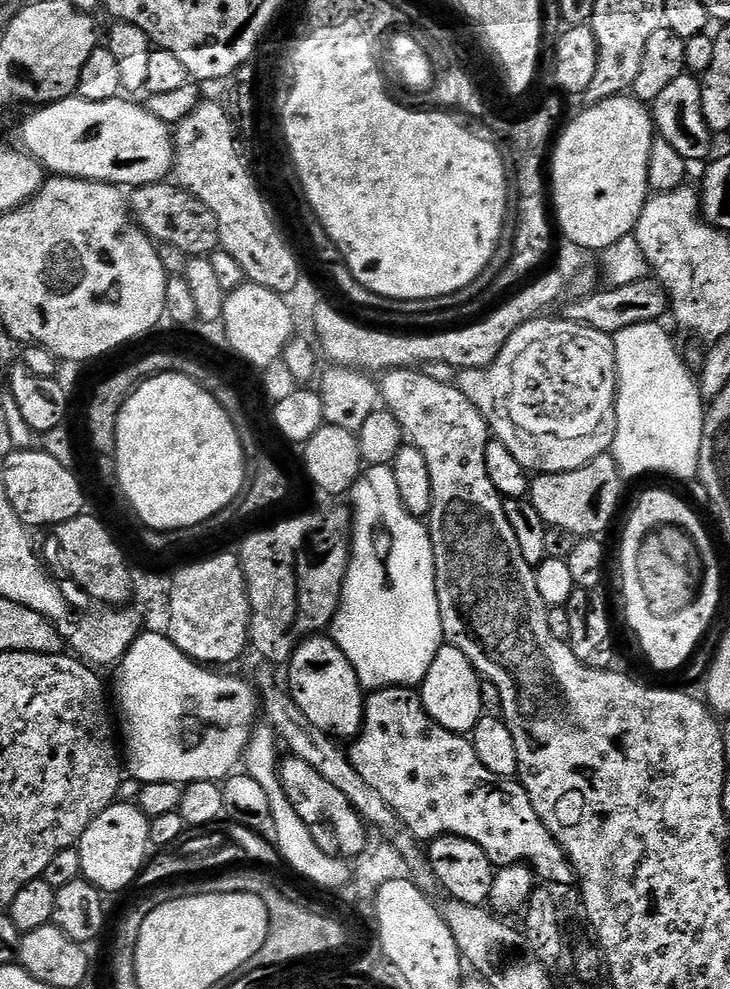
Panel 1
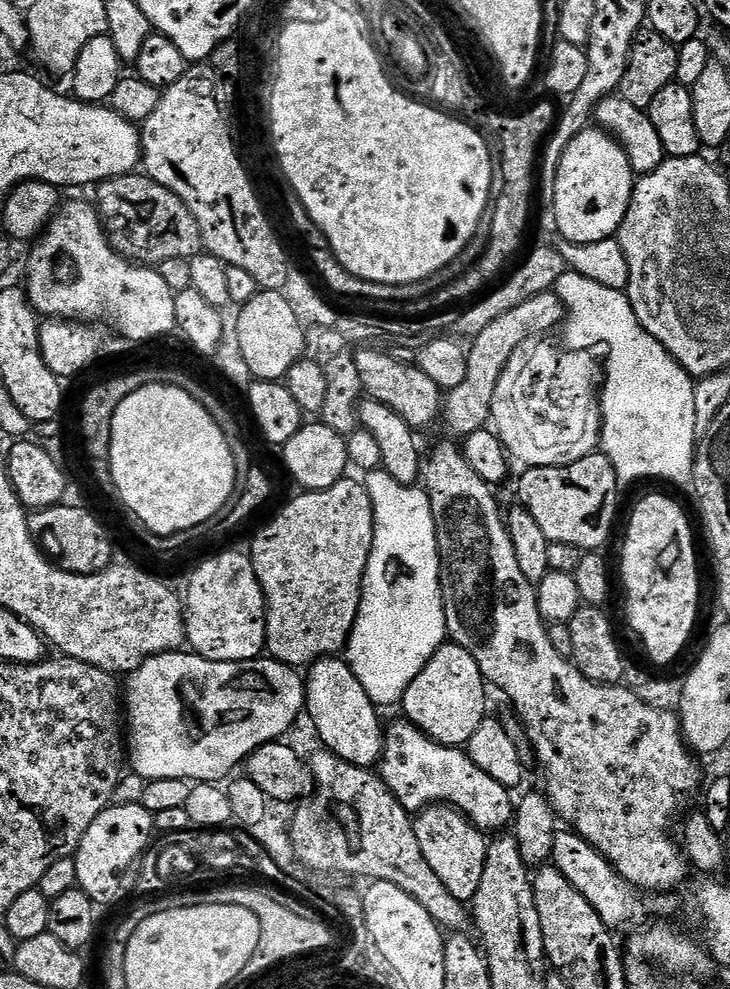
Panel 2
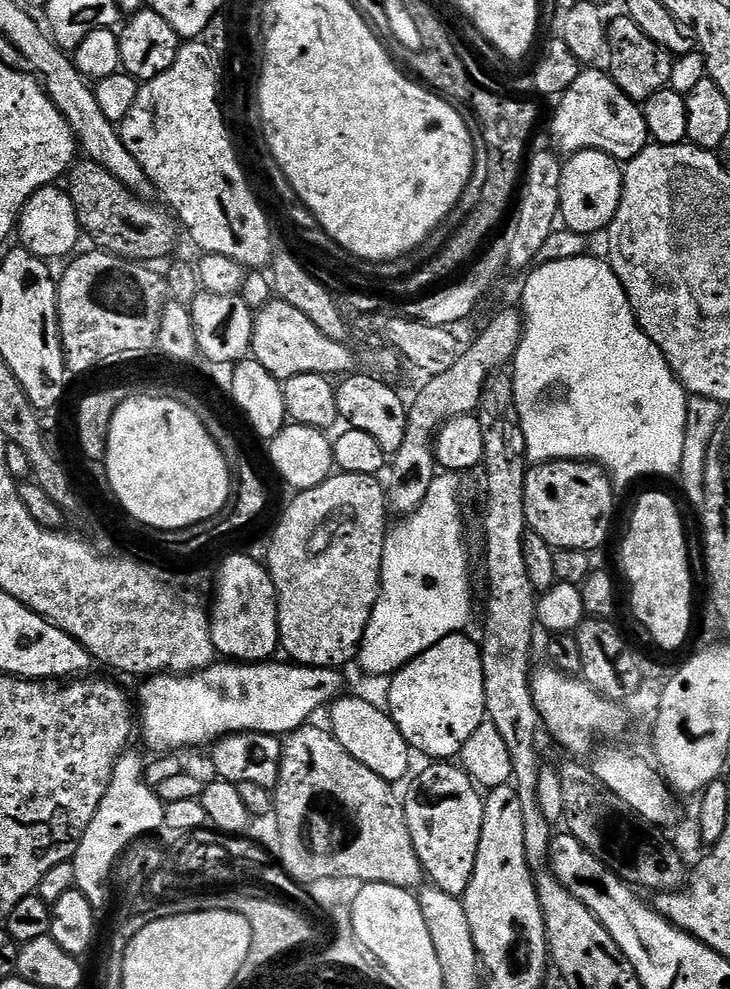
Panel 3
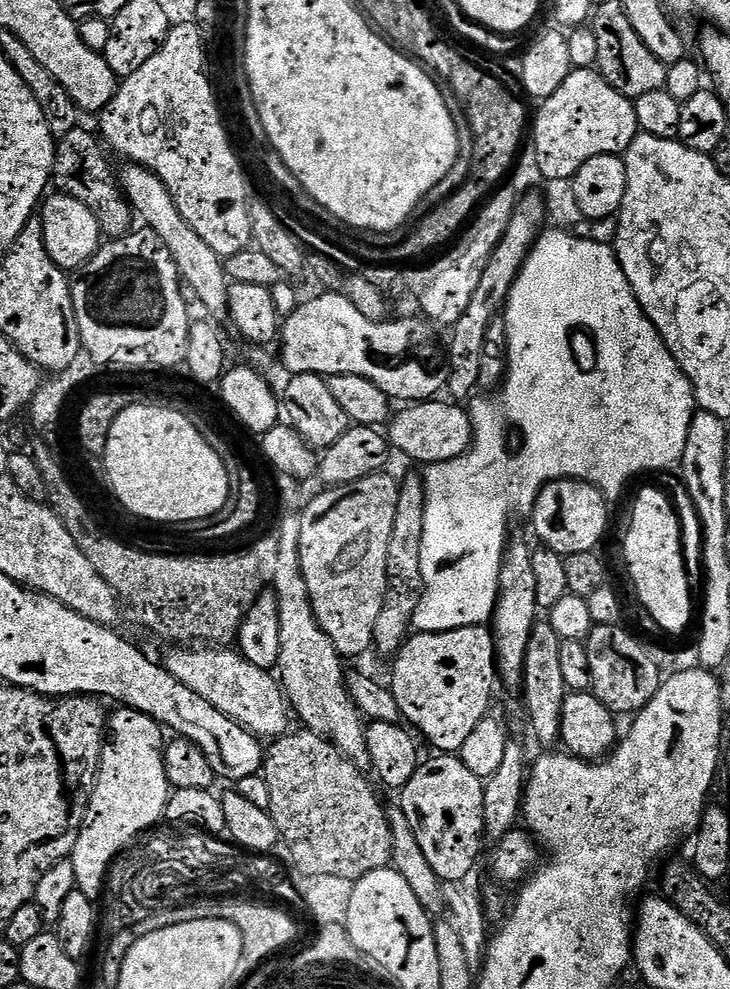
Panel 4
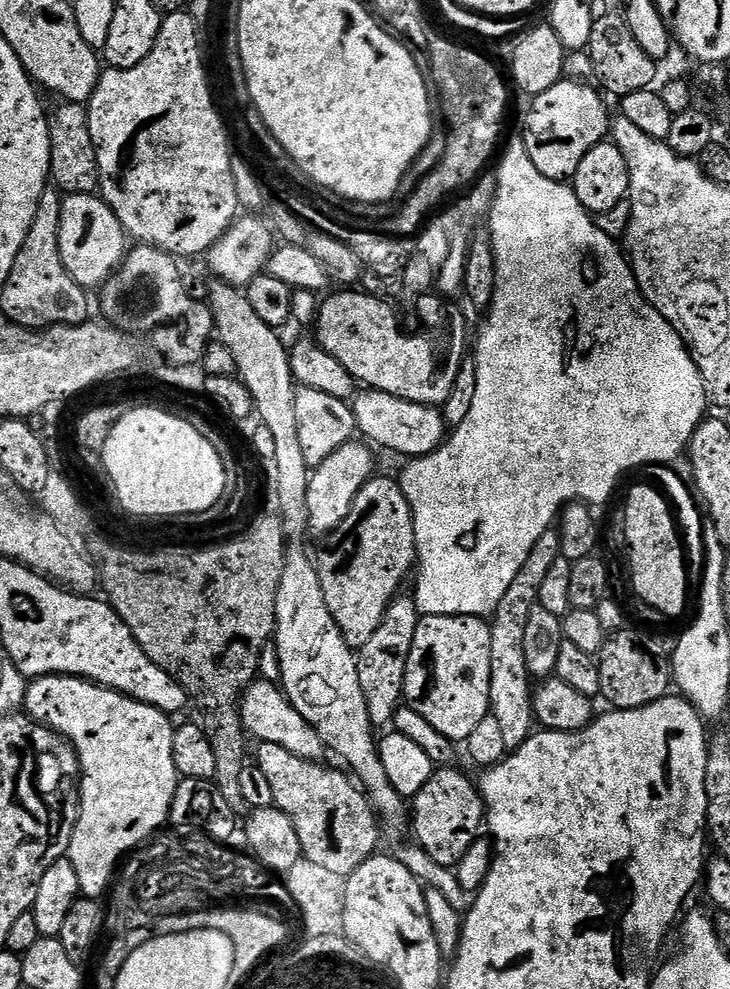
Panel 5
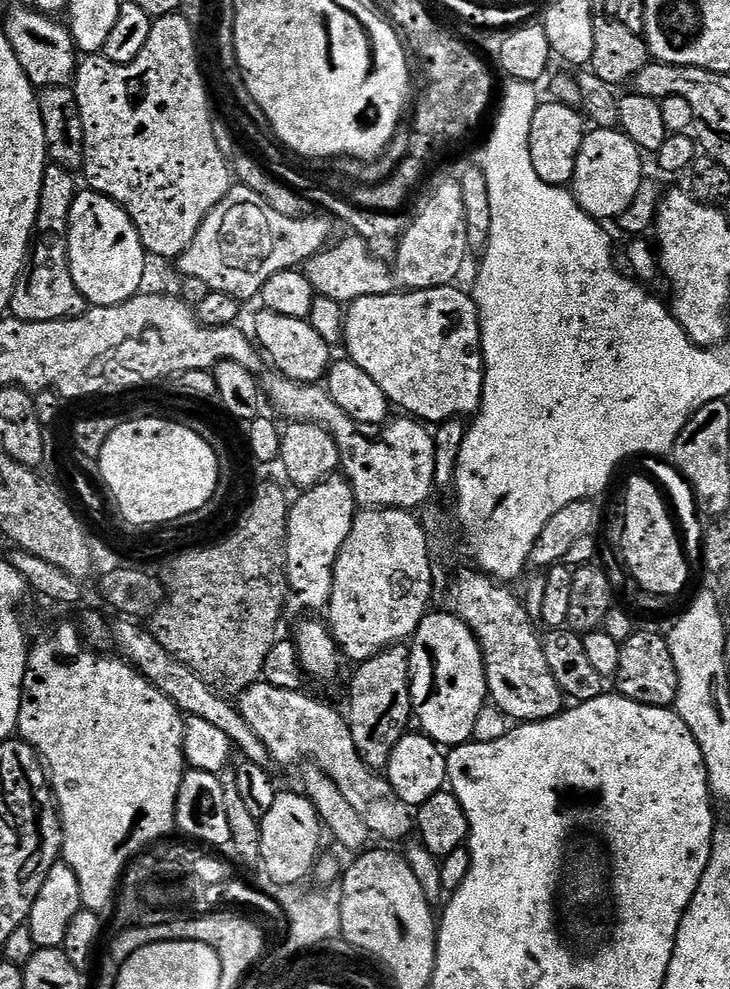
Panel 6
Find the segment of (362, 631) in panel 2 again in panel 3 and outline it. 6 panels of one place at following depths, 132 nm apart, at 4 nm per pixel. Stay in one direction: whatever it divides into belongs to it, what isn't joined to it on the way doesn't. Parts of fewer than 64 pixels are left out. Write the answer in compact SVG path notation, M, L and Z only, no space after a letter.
M444 472L437 474L430 486L430 494L426 494L426 502L418 506L418 510L412 516L405 516L399 521L400 525L389 531L388 537L384 539L384 553L382 554L382 570L380 571L380 593L378 602L372 611L370 622L366 626L364 641L360 644L358 653L358 664L361 664L368 672L376 676L391 677L400 671L404 665L409 664L416 656L421 656L430 646L442 642L442 638L454 636L465 631L468 619L472 616L472 572L468 569L468 548L464 545L464 516L460 513L460 480L461 477L455 472Z

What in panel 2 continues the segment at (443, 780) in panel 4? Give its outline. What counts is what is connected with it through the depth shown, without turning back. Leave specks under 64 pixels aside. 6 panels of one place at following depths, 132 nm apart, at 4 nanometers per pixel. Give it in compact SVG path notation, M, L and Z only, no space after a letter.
M433 804L415 817L414 834L418 838L418 846L422 846L422 858L426 858L426 862L430 862L430 870L442 878L442 886L446 886L454 898L471 902L481 885L486 864L489 841L485 833L475 828L457 808Z

